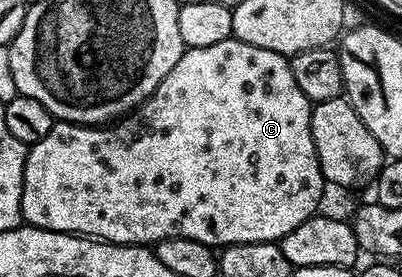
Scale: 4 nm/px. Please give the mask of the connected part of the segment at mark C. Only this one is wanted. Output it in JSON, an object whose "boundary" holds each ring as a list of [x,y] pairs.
{"boundary":[[[228,39],[223,42],[215,42],[215,46],[199,46],[198,48],[186,48],[185,52],[171,66],[171,74],[159,82],[156,90],[146,98],[145,101],[132,114],[118,119],[112,126],[86,126],[83,124],[71,124],[68,122],[54,123],[53,129],[39,142],[35,142],[26,151],[25,169],[23,170],[23,194],[21,195],[21,218],[22,221],[30,228],[46,228],[52,232],[71,232],[78,236],[100,240],[106,244],[135,244],[138,246],[156,246],[159,241],[167,238],[195,238],[195,242],[203,242],[210,246],[228,246],[230,244],[246,244],[247,242],[280,242],[284,236],[291,234],[295,226],[307,222],[318,211],[317,203],[321,200],[321,191],[327,188],[327,181],[321,174],[319,158],[315,154],[315,142],[311,134],[311,114],[313,113],[311,101],[299,90],[295,83],[295,74],[291,74],[291,66],[286,57],[281,56],[275,50],[263,50],[263,46],[251,46],[242,40]]]}

